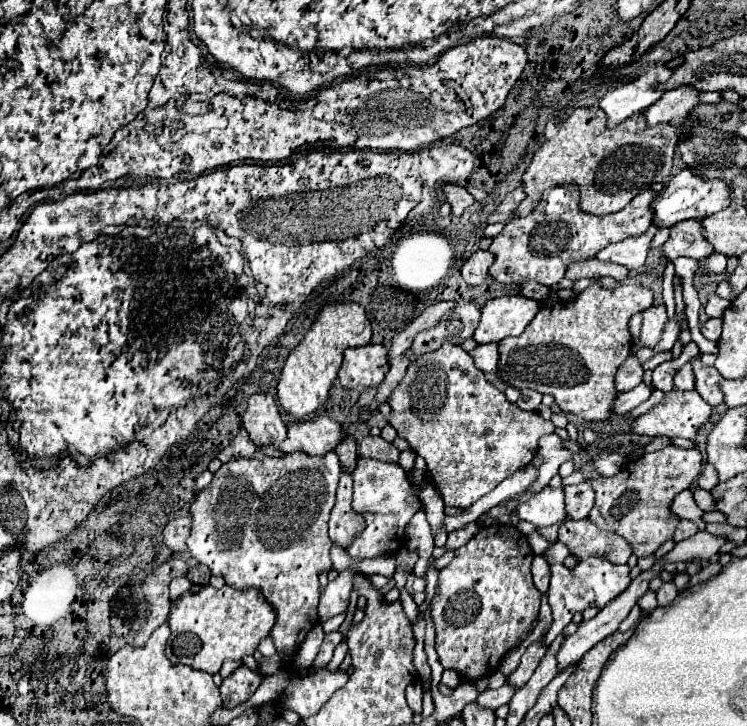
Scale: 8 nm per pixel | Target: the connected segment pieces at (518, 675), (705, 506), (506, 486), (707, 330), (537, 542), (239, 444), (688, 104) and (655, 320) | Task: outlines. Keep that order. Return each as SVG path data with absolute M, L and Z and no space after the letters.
M536 641L534 645L530 645L530 649L522 655L522 661L520 661L518 669L506 679L506 683L510 683L510 687L514 687L514 689L522 687L532 677L532 673L538 667L544 653L546 653L546 647L542 645L542 641Z
M697 487L693 491L694 499L697 505L704 511L709 512L715 510L715 502L709 491Z
M528 465L526 469L520 469L518 473L510 475L506 481L502 481L492 493L488 493L486 497L478 499L478 501L476 501L470 509L466 509L460 517L448 517L448 519L444 521L446 531L452 531L452 529L458 529L458 527L464 527L464 525L468 525L468 523L476 521L482 513L490 511L490 509L496 507L498 503L502 503L502 501L506 501L506 499L510 499L510 497L514 497L514 495L526 491L526 489L536 481L536 477L538 477L538 467Z
M708 319L704 325L702 325L702 335L708 339L708 341L718 341L720 339L720 333L722 333L722 321L720 319Z
M537 530L534 533L530 533L527 537L530 547L532 547L532 551L536 553L536 555L544 555L544 551L546 551L546 547L550 545Z
M240 429L240 433L234 439L234 443L228 445L228 447L224 447L218 453L218 459L222 463L226 463L226 461L234 461L238 457L254 457L254 453L256 453L256 445L248 439L248 433L244 429Z
M690 85L666 91L660 101L656 101L652 107L644 111L646 123L652 127L660 123L680 123L698 103L700 103L700 91Z
M654 305L646 311L642 311L642 333L640 333L640 339L634 341L632 345L632 353L630 355L636 355L638 349L642 349L642 345L654 349L654 345L662 339L662 329L666 327L666 307L664 305Z

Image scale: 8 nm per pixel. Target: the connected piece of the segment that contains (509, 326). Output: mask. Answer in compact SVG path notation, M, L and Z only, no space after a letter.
M506 295L490 299L482 307L482 317L476 327L478 343L500 343L510 335L520 335L536 317L542 303L522 295Z

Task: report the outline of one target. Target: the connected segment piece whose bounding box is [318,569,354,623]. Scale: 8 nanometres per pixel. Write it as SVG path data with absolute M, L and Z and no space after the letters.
M346 569L338 575L336 581L330 581L326 591L320 597L320 605L318 605L318 617L320 623L346 613L348 603L350 603L350 591L352 591L352 573L354 569Z

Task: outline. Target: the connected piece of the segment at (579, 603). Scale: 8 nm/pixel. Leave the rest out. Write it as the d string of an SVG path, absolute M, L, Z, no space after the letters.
M590 557L586 561L580 561L576 569L568 569L568 567L564 567L562 561L552 559L550 571L552 571L552 579L550 579L550 589L548 589L548 601L550 601L550 607L552 607L554 623L548 631L548 635L544 637L544 641L548 645L572 621L572 615L576 611L584 611L586 607L602 609L614 597L618 597L622 591L626 591L628 585L630 585L630 567L628 565L614 565L614 563L610 563L606 559L598 559L598 557Z

